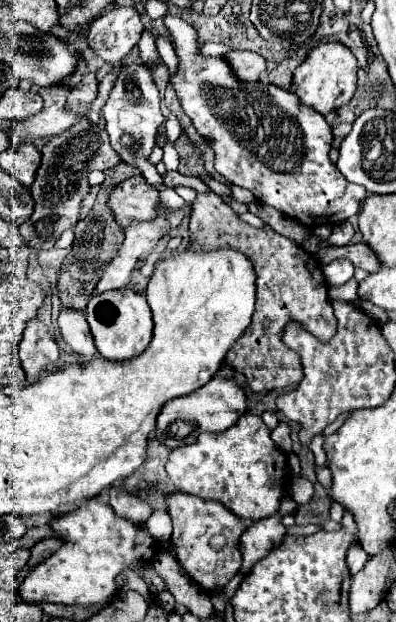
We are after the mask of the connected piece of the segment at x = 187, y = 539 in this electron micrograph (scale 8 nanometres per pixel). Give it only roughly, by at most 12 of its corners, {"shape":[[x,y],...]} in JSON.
{"shape":[[168,495],[182,569],[208,593],[242,567],[244,523],[220,503]]}

